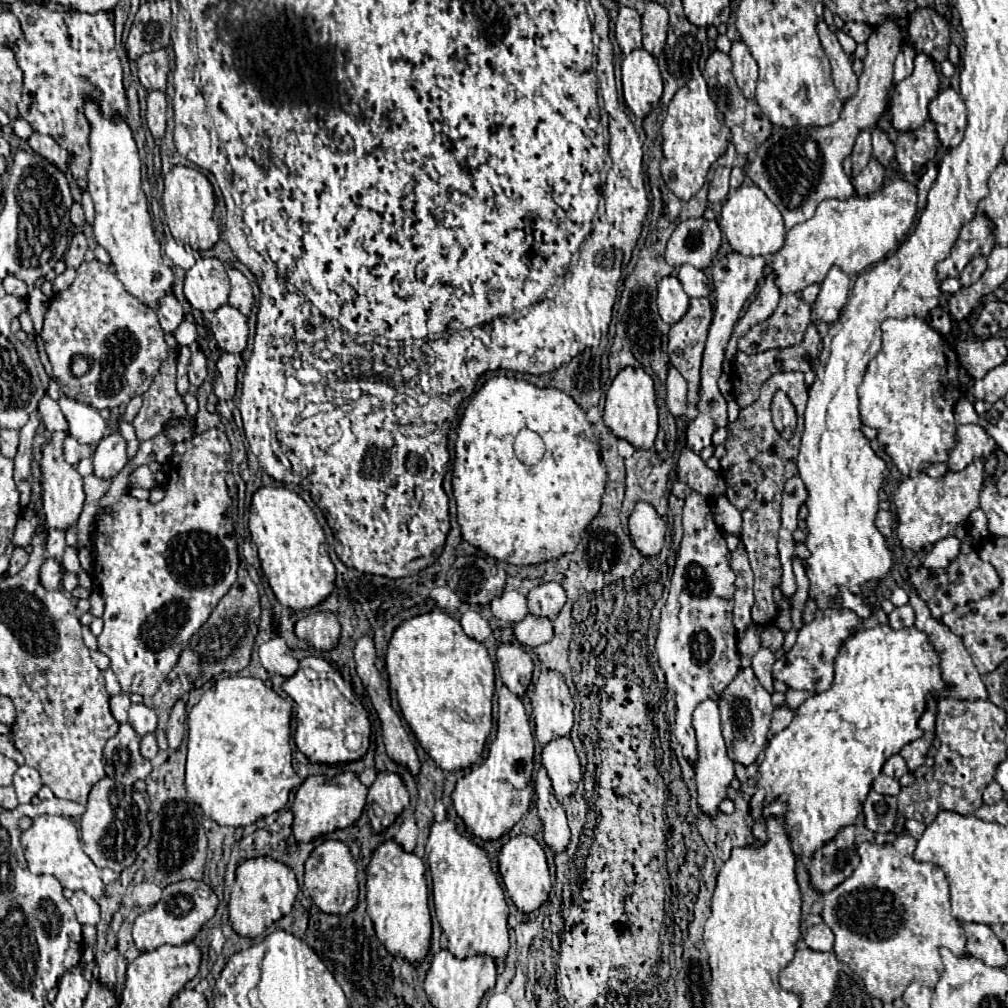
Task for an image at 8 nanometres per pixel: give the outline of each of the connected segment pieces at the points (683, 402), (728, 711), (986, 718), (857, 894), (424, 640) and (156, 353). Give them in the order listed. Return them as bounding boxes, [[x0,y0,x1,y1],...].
[[667,367,687,417],[719,667,773,765],[897,697,1007,825],[821,835,967,1003],[385,611,495,771],[39,259,169,409]]

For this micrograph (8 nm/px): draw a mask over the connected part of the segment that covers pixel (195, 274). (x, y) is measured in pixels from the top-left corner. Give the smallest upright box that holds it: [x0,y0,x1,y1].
[185,257,229,313]

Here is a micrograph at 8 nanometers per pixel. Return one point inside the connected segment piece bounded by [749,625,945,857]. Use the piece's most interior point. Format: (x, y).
(821, 767)

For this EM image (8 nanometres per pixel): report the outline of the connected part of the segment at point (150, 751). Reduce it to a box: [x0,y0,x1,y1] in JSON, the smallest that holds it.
[141,733,157,759]

